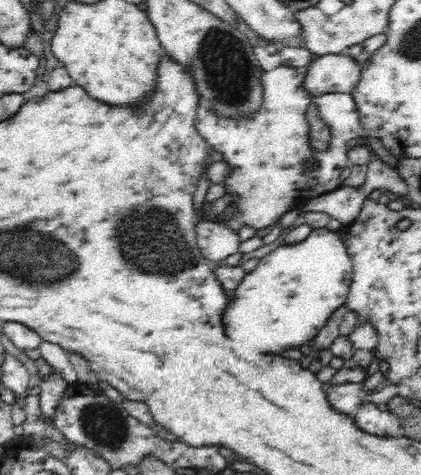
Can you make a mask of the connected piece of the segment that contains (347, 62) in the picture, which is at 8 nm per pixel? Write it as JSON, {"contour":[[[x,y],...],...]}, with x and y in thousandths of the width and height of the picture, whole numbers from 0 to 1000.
{"contour":[[[827,112],[762,118],[732,139],[732,185],[755,198],[838,198],[865,166],[865,137]]]}

